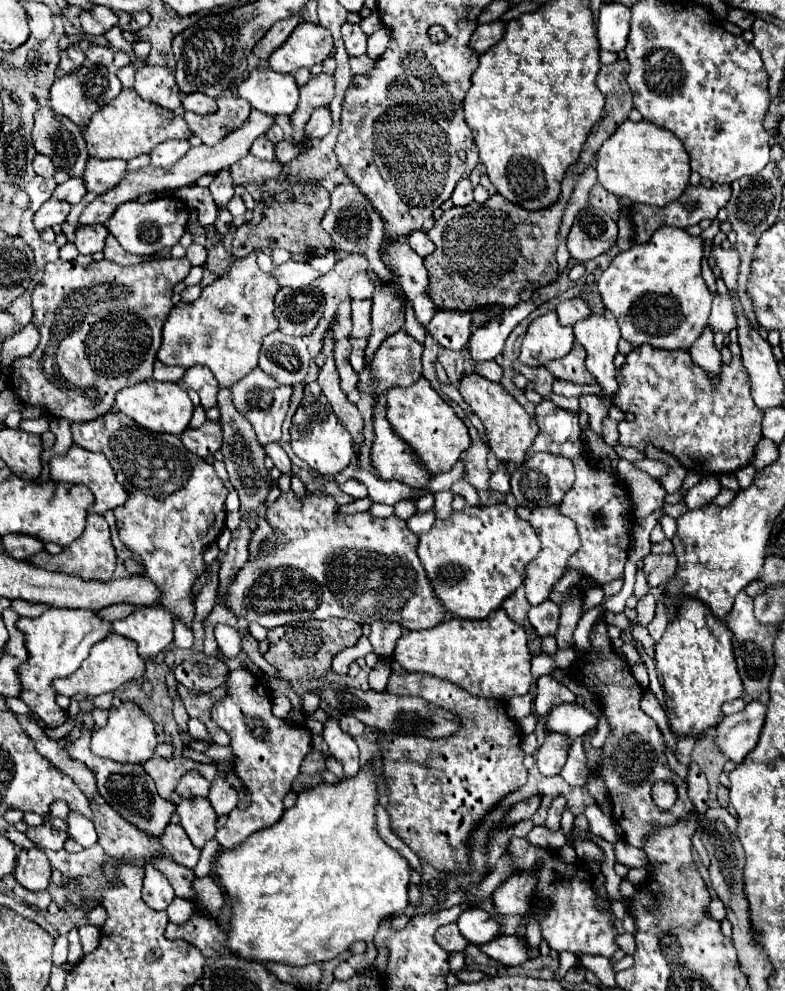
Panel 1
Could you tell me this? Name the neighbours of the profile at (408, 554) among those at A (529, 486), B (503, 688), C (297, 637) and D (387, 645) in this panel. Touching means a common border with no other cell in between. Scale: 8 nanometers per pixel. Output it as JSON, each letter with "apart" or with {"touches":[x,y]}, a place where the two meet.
{"A":"apart","B":{"touches":[428,627]},"C":{"touches":[316,620]},"D":{"touches":[389,621]}}

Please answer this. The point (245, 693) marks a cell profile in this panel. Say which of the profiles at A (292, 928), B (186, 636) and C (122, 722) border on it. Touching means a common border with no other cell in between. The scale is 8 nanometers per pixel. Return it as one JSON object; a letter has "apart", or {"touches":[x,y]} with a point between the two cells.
{"A":{"touches":[253,833]},"B":"apart","C":"apart"}

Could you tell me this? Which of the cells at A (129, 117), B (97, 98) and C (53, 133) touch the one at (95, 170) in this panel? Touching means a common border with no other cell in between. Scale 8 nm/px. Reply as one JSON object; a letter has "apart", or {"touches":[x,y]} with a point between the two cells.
{"A":{"touches":[107,159]},"B":"apart","C":{"touches":[85,166]}}

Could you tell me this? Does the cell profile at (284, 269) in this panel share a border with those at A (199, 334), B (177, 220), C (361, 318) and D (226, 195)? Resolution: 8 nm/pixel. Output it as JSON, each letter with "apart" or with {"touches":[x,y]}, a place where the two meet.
{"A":{"touches":[266,272]},"B":"apart","C":"apart","D":"apart"}

